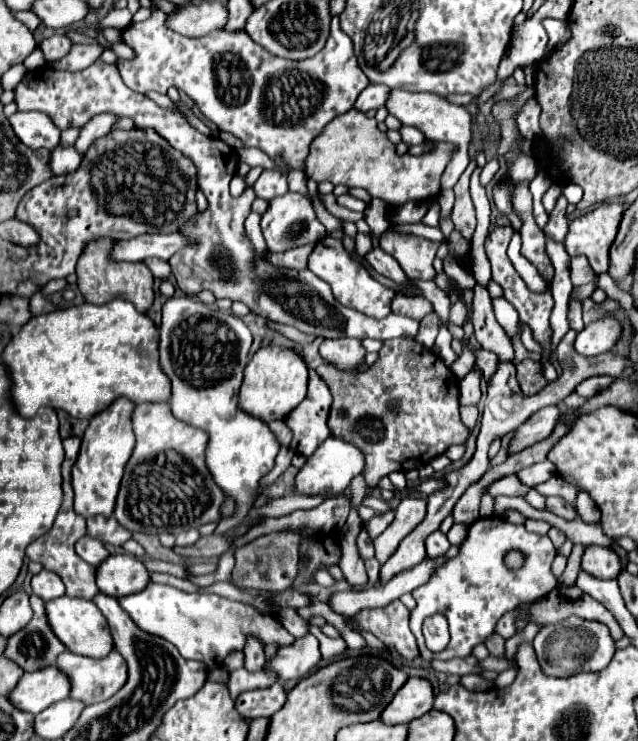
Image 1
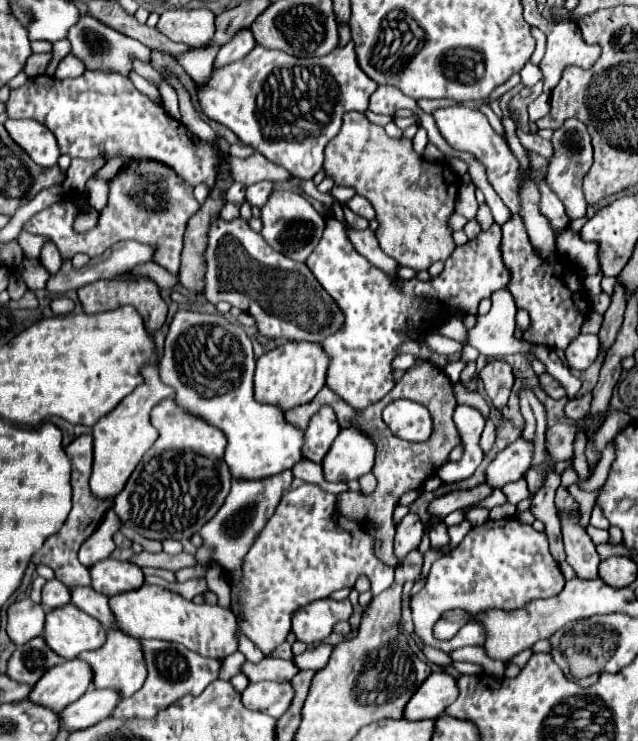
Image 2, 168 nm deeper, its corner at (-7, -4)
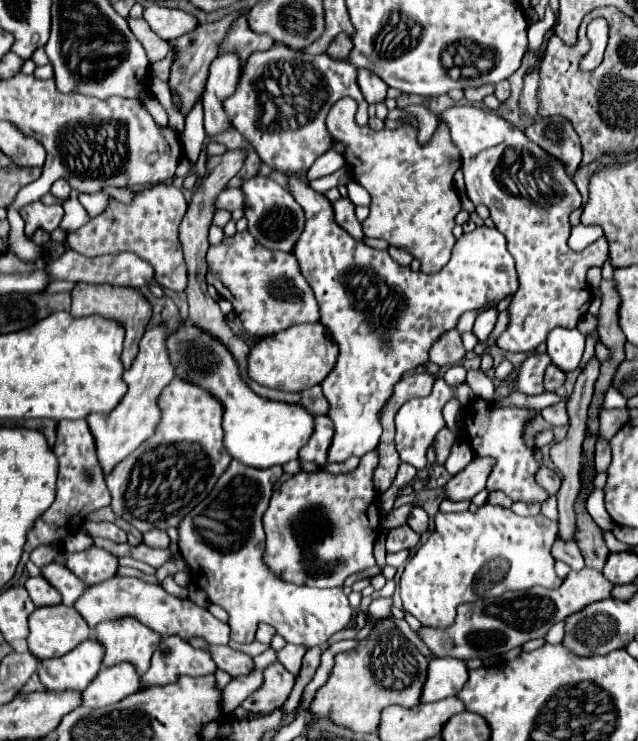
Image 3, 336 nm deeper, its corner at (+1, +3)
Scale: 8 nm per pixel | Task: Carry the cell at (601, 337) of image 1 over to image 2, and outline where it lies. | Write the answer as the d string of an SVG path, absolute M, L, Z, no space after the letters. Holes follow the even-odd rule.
M579 335L565 349L571 369L587 369L599 355L599 337L597 335Z

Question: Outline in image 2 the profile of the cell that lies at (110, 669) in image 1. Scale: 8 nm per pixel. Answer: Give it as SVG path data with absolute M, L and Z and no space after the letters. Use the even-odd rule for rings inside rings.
M109 631L107 635L107 643L97 649L97 651L85 651L81 653L77 659L85 661L91 665L93 671L93 687L95 689L107 689L107 687L115 687L123 697L133 695L135 691L141 689L145 677L147 677L147 667L143 661L143 653L141 653L141 645L137 643L137 639L121 633L121 631Z

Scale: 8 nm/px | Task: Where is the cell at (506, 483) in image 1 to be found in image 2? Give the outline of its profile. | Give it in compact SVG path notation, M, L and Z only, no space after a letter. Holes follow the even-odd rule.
M481 483L481 485L473 487L473 489L467 489L467 491L451 491L451 493L443 495L443 497L437 497L429 505L429 511L431 511L431 515L445 517L455 509L463 509L463 507L469 507L473 503L483 501L491 493L493 493L493 487L485 487L485 483Z

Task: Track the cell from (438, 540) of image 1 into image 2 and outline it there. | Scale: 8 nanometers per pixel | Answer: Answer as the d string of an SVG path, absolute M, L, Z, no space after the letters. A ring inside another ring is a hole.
M443 523L435 525L429 531L429 537L431 537L431 549L443 549L449 545L449 533L447 533L447 527Z

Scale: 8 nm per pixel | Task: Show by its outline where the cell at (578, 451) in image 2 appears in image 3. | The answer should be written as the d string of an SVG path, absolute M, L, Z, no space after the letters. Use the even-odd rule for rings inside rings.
M493 308L493 310L487 310L487 312L481 312L481 316L477 316L475 326L473 326L473 332L477 334L477 338L479 338L481 342L487 340L487 336L491 334L495 322L497 322L497 310L495 310L495 308Z

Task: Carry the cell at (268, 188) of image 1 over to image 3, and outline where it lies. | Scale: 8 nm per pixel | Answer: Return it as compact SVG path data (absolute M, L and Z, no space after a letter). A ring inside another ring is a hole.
M225 188L217 200L215 200L215 210L237 210L237 208L243 208L245 200L243 200L243 192L241 188Z

